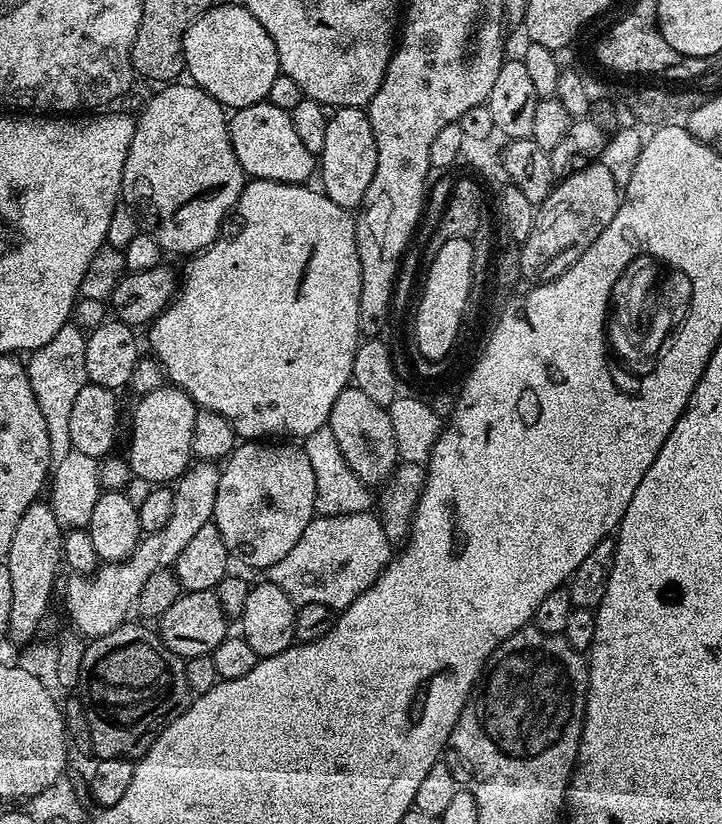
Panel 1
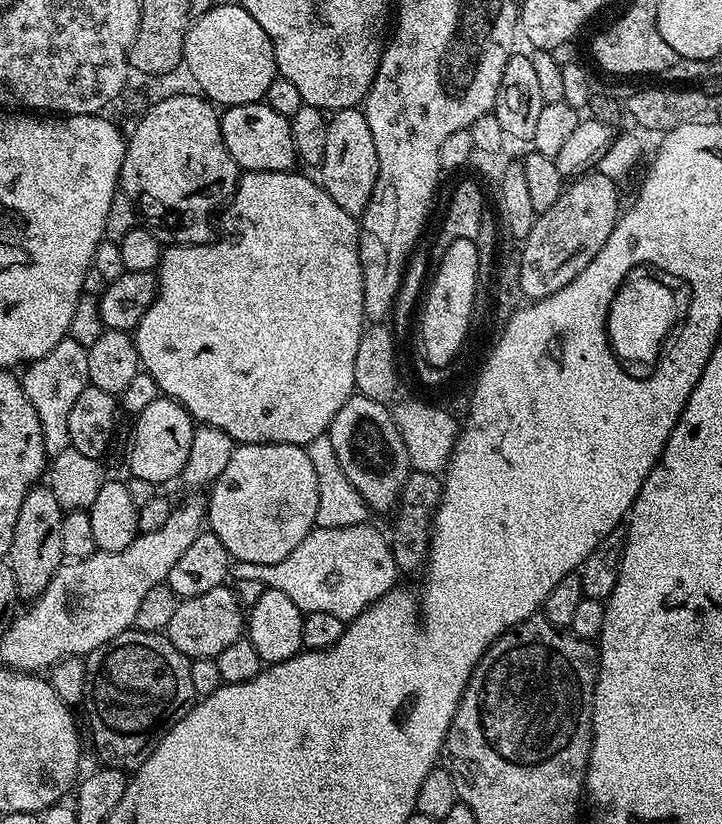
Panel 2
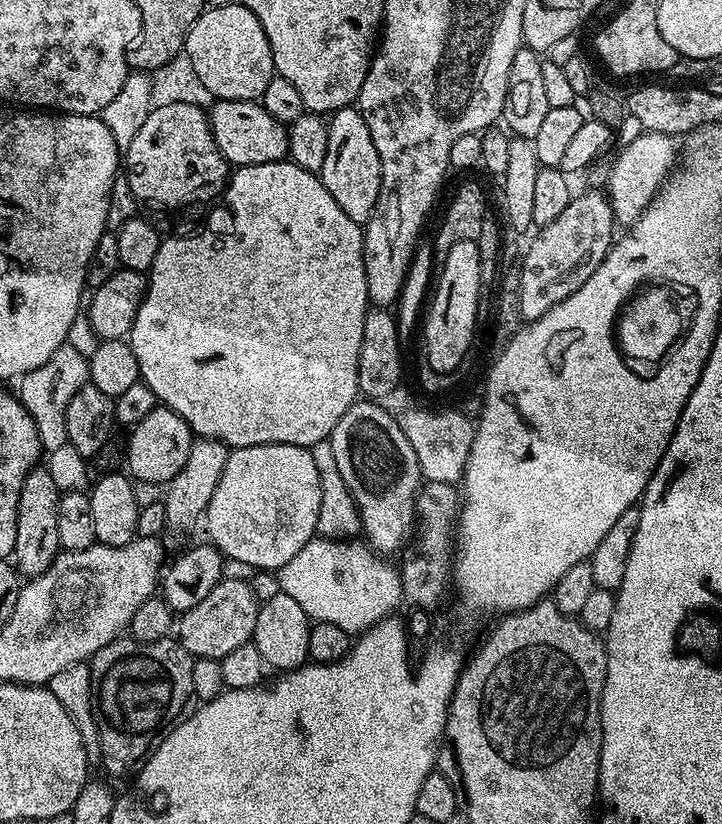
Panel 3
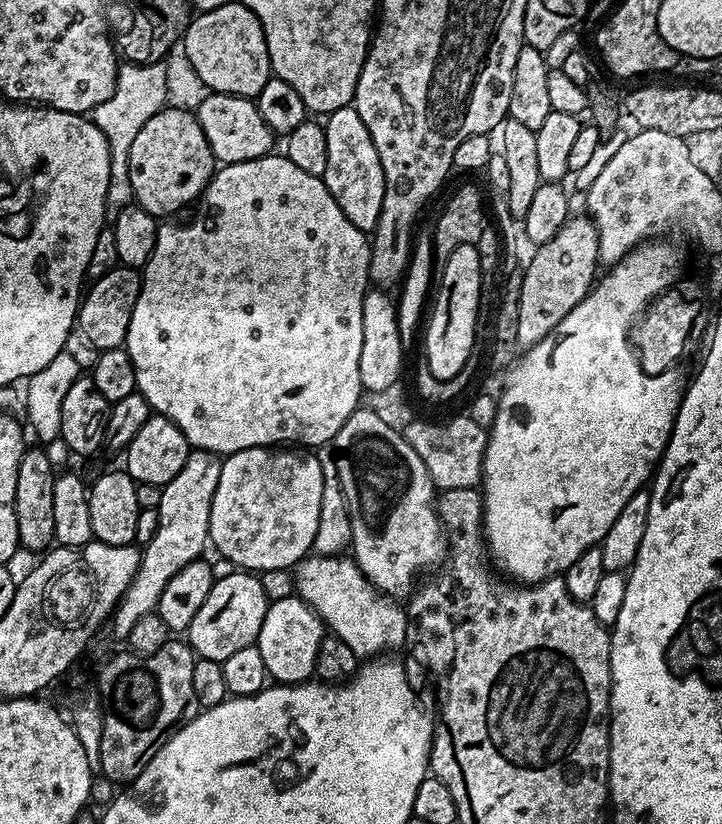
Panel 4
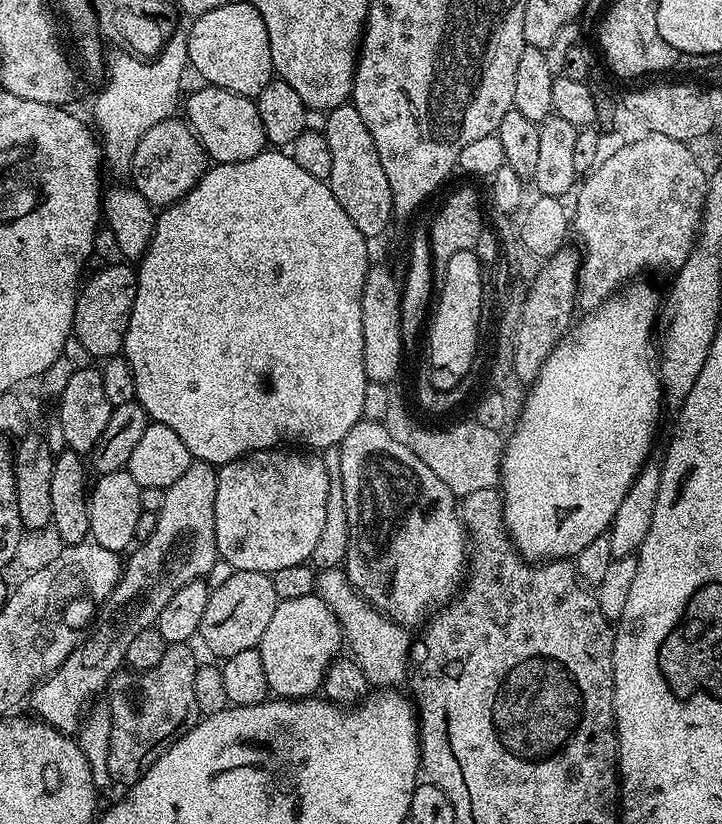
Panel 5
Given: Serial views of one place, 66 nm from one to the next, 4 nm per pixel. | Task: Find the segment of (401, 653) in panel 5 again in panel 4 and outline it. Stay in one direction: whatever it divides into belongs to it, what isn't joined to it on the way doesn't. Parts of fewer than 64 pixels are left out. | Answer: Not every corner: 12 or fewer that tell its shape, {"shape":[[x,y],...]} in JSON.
{"shape":[[309,554],[298,595],[357,658],[410,636],[410,617],[347,555]]}

